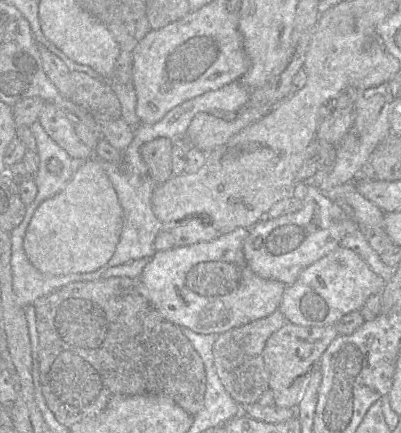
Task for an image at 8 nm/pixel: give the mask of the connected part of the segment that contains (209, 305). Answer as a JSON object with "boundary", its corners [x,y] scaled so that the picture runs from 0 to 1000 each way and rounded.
{"boundary":[[[591,524],[546,540],[529,557],[389,580],[347,642],[384,711],[439,753],[464,755],[494,771],[551,771],[691,718],[716,661],[696,649],[658,644],[621,617],[606,584],[621,536],[623,529]]]}

